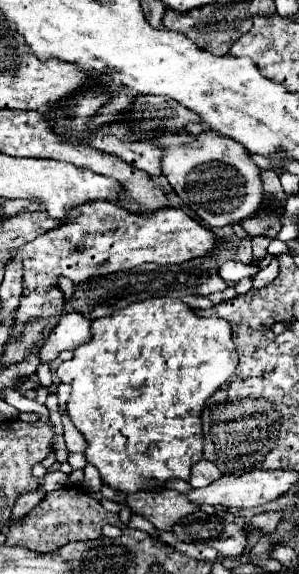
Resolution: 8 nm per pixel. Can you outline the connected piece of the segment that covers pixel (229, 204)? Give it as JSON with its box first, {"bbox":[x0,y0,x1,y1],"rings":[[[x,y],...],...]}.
{"bbox":[156,133,264,225],"rings":[[[166,133],[158,137],[156,145],[164,149],[162,173],[168,175],[168,183],[206,225],[232,225],[260,209],[264,195],[260,169],[236,141],[216,133],[202,133],[198,137]]]}

